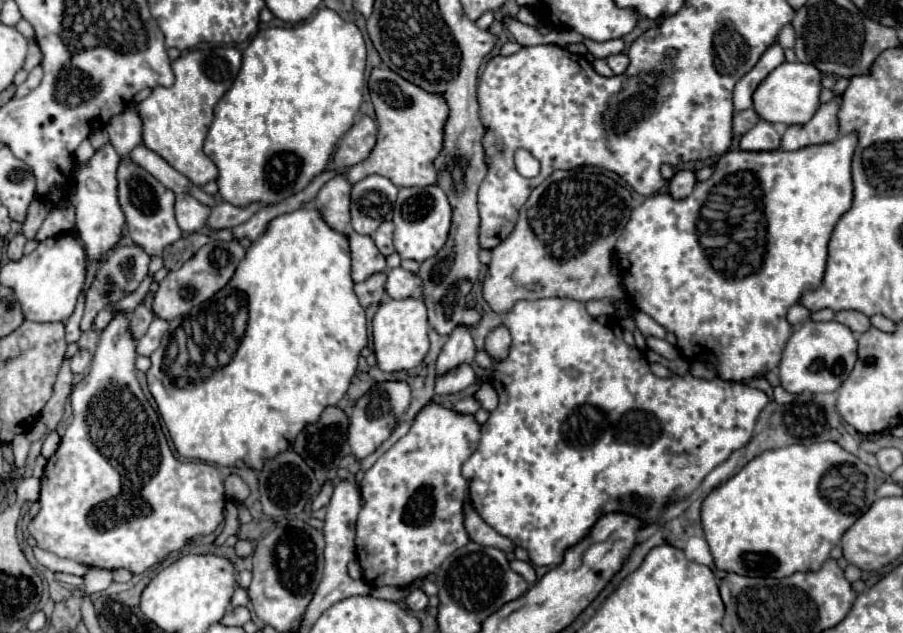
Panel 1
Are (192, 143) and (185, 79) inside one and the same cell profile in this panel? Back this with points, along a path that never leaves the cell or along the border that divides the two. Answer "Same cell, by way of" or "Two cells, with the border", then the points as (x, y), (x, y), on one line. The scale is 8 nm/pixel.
Same cell, by way of (194, 111)

